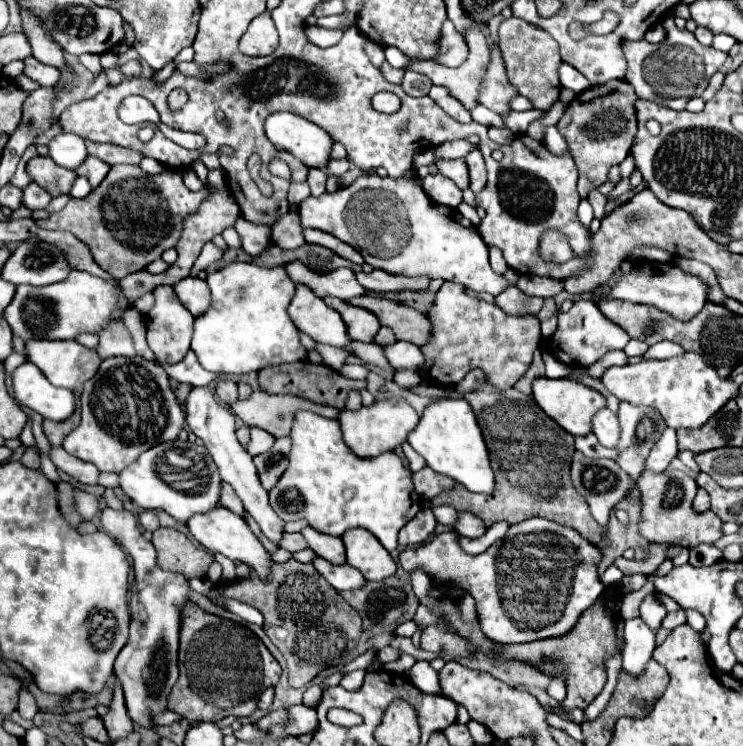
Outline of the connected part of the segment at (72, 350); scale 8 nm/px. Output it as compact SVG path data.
M32 340L26 342L26 350L28 350L28 360L36 364L54 386L62 386L68 390L80 390L82 384L96 374L102 362L96 350L90 350L78 344L76 340Z

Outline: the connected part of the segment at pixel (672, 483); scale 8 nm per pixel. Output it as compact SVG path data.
M644 472L640 476L640 534L650 542L664 542L664 544L680 544L686 548L694 548L698 544L714 544L722 538L722 520L716 518L710 510L696 512L692 508L692 500L696 496L698 484L684 472Z

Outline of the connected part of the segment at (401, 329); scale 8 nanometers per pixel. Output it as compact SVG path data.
M362 294L348 302L374 312L382 326L388 326L394 330L398 340L424 346L424 342L432 338L432 322L428 322L428 316L410 306L404 306L374 294Z

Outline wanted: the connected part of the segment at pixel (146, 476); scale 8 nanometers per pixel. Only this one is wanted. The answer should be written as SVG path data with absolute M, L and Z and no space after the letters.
M176 440L176 442L164 442L164 444L158 444L150 450L146 450L144 454L138 456L136 462L132 462L128 468L124 468L120 472L120 488L126 492L126 496L140 508L144 510L164 510L168 512L172 518L176 518L178 522L188 522L188 518L196 516L196 514L204 514L204 492L202 494L196 494L196 496L188 496L180 490L174 490L172 486L168 486L164 480L160 480L160 476L156 474L156 462L160 458L160 454L164 454L166 450L170 448L192 448L196 450L198 454L204 454L204 446L196 446L192 442L182 442L182 440Z

